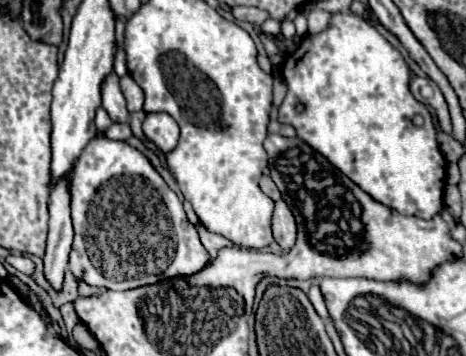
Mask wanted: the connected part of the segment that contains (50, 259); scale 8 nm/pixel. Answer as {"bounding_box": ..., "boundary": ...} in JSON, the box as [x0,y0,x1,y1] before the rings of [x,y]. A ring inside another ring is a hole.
{"bounding_box":[44,177,72,289],"boundary":[[[64,177],[50,195],[50,231],[48,247],[44,255],[44,273],[54,289],[62,287],[64,269],[68,265],[68,255],[72,247],[72,221],[70,221],[70,181]]]}

